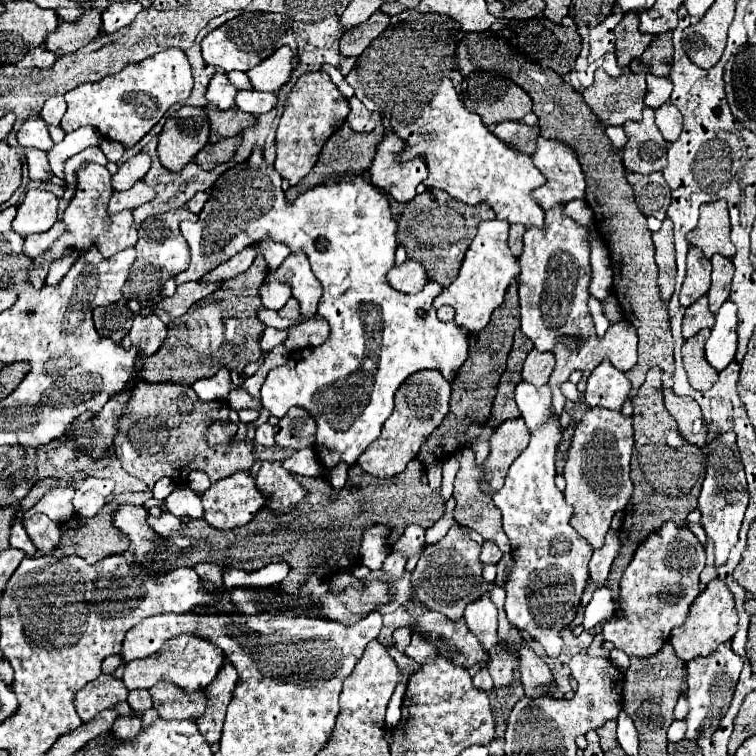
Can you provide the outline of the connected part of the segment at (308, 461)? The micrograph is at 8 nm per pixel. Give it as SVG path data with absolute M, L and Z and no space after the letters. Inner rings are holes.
M309 447L309 449L303 449L303 451L297 451L293 457L285 459L283 461L283 467L289 469L291 473L299 473L299 475L323 475L323 469L317 461L317 455L315 451Z

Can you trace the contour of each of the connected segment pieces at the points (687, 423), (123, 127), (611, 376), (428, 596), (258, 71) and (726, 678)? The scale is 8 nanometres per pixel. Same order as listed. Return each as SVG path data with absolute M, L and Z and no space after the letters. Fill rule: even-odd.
M663 389L665 407L679 425L679 433L685 441L703 449L707 445L707 425L703 421L701 407L691 397L679 397L671 389Z
M165 49L147 57L145 61L125 65L119 73L103 77L95 83L83 83L65 93L67 111L61 119L61 129L65 133L75 131L83 125L93 125L101 131L105 139L119 141L125 147L133 147L159 119L165 111L185 101L193 89L193 75L189 61L181 49Z
M603 361L597 365L589 379L585 389L585 401L589 407L605 407L611 411L621 411L623 403L629 399L631 381L621 369L615 369L609 365L609 361Z
M453 525L439 543L425 547L411 573L411 589L421 605L431 611L441 611L449 621L459 621L467 603L481 599L489 591L489 585L481 577L483 563L479 561L479 551L481 545L471 541L459 525Z
M283 45L273 55L263 59L259 65L251 67L247 71L247 77L253 89L275 93L291 75L291 69L293 69L291 57L293 57L293 51L289 49L289 45Z
M723 643L713 651L709 657L695 657L687 663L687 703L689 703L689 713L683 719L687 723L687 733L685 741L697 741L701 737L711 737L717 729L721 719L725 717L729 703L735 693L735 683L739 679L743 661L737 657L737 653L731 649L729 643Z

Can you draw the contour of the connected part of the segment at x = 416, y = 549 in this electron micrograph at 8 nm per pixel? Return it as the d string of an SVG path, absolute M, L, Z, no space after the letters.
M409 525L391 551L401 553L405 559L411 559L413 555L421 553L423 547L425 547L425 529L417 525Z

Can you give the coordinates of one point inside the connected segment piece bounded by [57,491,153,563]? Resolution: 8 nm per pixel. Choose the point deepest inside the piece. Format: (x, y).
(95, 538)

